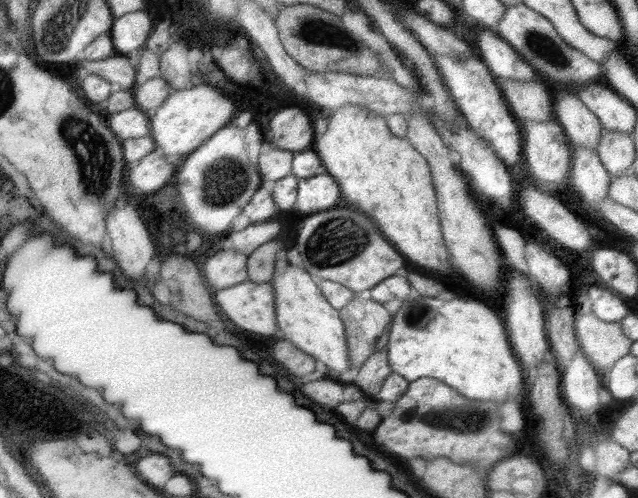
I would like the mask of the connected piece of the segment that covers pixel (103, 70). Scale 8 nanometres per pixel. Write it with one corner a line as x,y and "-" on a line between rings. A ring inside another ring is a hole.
107,57
101,61
81,61
81,67
85,69
85,73
89,75
97,75
105,81
109,81
111,85
121,85
123,89
131,87
135,83
135,69
131,67
127,57

